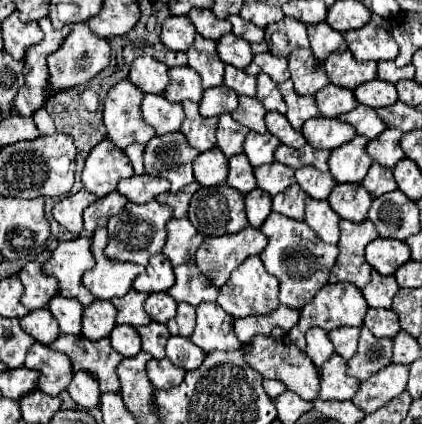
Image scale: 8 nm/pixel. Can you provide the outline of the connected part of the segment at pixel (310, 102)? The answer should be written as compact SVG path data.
M285 81L285 83L279 83L277 85L285 103L287 103L287 119L291 123L291 127L295 131L301 131L301 125L311 119L311 117L317 117L319 115L319 109L317 109L317 103L313 97L303 97L303 95L297 95L293 91L293 81Z

